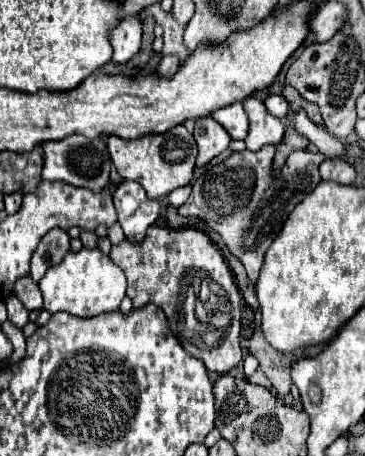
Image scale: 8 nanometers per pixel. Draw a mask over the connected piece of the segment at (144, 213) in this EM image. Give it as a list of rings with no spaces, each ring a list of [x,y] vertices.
[[[124,180],[114,192],[114,206],[118,212],[118,224],[122,226],[130,242],[142,242],[146,230],[160,216],[160,200],[146,196],[138,182]]]

